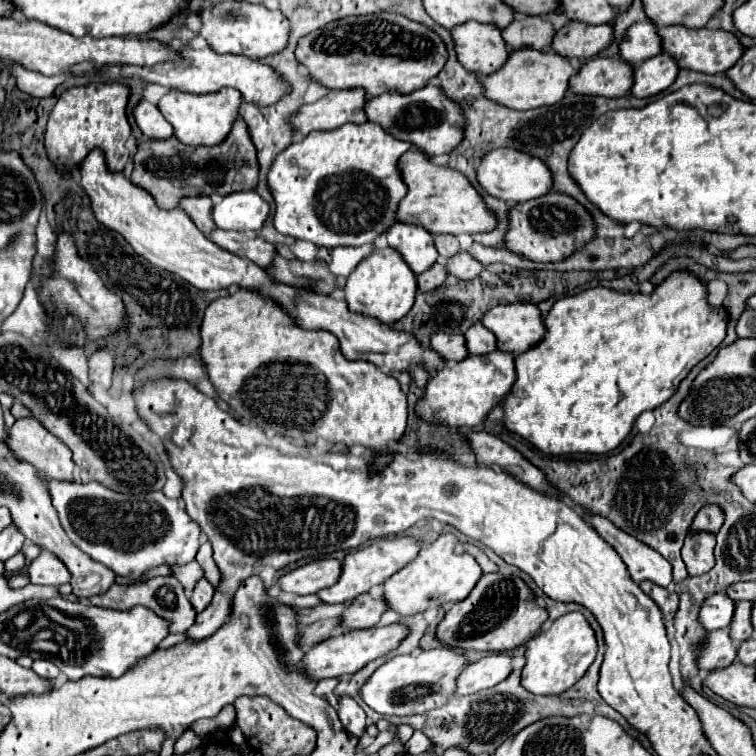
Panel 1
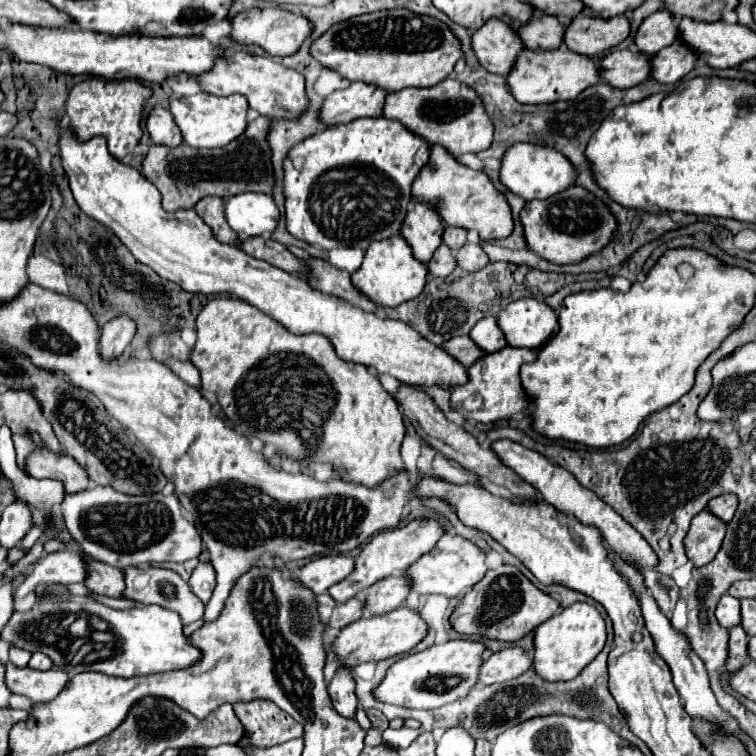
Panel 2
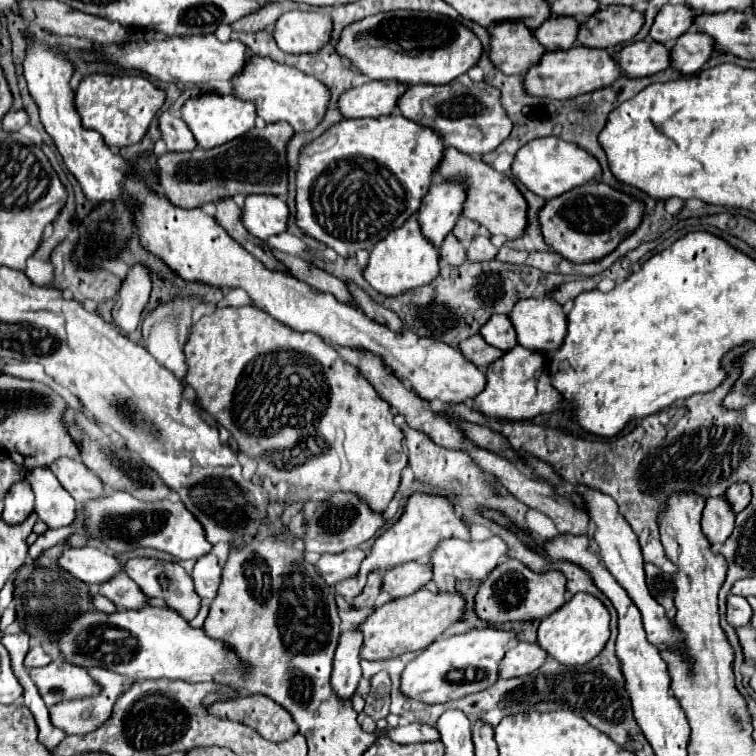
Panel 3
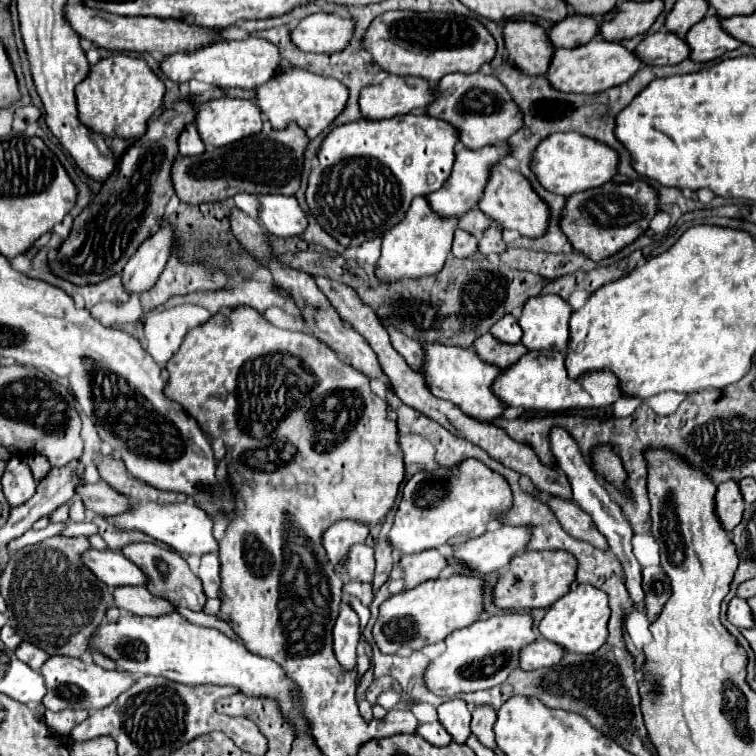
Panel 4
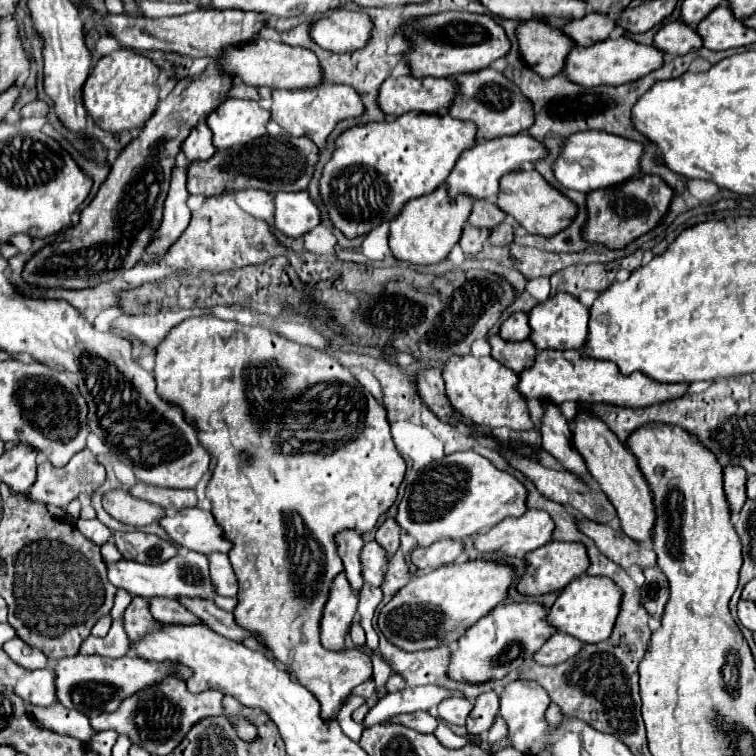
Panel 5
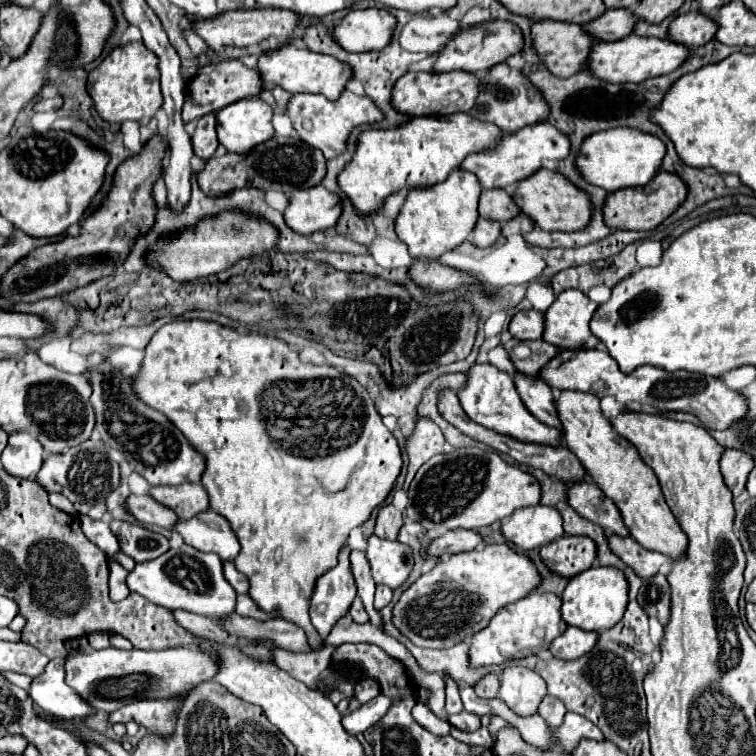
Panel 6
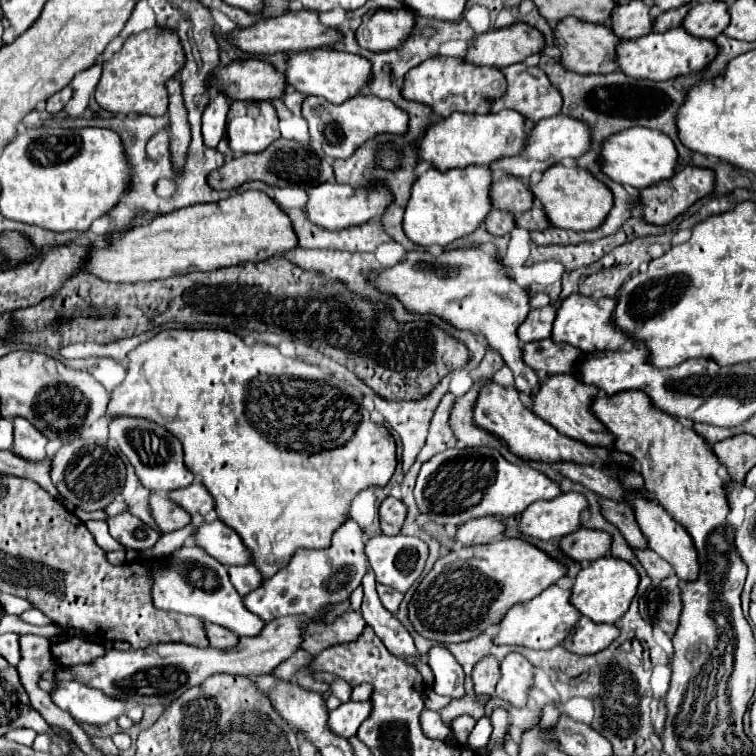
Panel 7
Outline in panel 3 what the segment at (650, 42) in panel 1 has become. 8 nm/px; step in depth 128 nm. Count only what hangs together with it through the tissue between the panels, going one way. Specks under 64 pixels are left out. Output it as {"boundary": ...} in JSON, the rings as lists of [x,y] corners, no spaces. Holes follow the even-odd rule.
{"boundary":[[[666,4],[658,14],[650,28],[650,38],[654,42],[670,46],[676,38],[692,30],[694,12],[686,4]]]}

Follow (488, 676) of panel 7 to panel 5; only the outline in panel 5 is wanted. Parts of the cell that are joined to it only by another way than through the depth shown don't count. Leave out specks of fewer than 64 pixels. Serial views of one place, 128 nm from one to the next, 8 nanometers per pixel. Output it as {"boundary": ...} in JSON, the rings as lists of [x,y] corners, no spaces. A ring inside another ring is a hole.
{"boundary":[[[486,692],[474,700],[474,710],[466,720],[466,730],[472,734],[486,734],[494,724],[498,712],[498,694]]]}

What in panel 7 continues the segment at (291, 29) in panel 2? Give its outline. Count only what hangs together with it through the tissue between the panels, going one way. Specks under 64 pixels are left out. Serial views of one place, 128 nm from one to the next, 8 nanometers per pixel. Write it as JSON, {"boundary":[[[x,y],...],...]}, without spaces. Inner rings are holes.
{"boundary":[[[406,8],[370,10],[362,16],[362,24],[356,28],[356,40],[362,48],[372,52],[392,50],[410,36],[412,26],[414,14]]]}

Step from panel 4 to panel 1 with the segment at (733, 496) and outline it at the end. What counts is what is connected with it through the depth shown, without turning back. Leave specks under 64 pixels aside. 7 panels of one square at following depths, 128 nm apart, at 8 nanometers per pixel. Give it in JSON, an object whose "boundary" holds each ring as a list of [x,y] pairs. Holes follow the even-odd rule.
{"boundary":[[[708,532],[686,536],[686,542],[682,546],[682,560],[690,576],[700,576],[714,568],[714,544],[714,534]]]}

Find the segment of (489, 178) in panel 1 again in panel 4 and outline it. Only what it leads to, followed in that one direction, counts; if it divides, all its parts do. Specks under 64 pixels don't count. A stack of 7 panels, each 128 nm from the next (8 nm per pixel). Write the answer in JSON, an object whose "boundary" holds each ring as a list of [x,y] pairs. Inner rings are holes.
{"boundary":[[[560,132],[544,138],[536,146],[534,156],[530,160],[530,170],[534,172],[542,188],[568,198],[576,192],[590,190],[610,182],[616,174],[616,164],[618,164],[618,154],[606,144],[600,144],[576,132]]]}

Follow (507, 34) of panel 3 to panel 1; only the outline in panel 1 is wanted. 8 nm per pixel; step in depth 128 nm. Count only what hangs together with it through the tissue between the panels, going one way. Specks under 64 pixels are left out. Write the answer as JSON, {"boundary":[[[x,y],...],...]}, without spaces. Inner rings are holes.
{"boundary":[[[464,22],[452,28],[454,50],[460,64],[474,74],[492,74],[508,60],[506,42],[492,24]]]}

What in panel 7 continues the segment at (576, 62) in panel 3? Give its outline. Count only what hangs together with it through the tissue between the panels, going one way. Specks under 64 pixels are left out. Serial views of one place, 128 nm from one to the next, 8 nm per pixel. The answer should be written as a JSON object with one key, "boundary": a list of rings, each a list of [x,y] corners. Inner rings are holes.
{"boundary":[[[674,28],[662,34],[646,34],[636,40],[620,40],[616,46],[616,62],[620,72],[632,78],[646,78],[646,80],[672,80],[680,74],[700,72],[708,66],[716,56],[716,44],[712,40],[692,38],[684,28]]]}

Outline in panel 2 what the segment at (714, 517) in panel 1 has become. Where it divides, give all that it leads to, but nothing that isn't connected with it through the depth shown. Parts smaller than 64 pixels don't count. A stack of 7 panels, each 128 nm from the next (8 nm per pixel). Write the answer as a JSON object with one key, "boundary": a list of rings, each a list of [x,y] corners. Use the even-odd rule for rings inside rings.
{"boundary":[[[722,494],[722,496],[716,496],[708,502],[708,512],[712,512],[716,518],[724,520],[726,524],[732,520],[734,516],[734,510],[738,506],[738,498],[732,496],[732,494]]]}

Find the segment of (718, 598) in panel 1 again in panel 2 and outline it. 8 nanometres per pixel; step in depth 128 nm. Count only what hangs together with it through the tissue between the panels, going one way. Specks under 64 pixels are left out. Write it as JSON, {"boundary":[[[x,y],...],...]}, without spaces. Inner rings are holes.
{"boundary":[[[724,594],[716,606],[714,616],[720,622],[720,626],[724,626],[724,628],[738,626],[740,624],[740,600],[732,598],[730,594]]]}

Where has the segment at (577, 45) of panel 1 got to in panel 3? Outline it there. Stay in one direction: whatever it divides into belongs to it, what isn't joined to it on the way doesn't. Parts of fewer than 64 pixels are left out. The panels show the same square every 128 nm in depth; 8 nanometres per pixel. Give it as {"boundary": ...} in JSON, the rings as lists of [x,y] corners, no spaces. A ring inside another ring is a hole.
{"boundary":[[[624,6],[600,8],[578,28],[578,44],[586,48],[610,48],[632,40],[644,24],[644,14]]]}

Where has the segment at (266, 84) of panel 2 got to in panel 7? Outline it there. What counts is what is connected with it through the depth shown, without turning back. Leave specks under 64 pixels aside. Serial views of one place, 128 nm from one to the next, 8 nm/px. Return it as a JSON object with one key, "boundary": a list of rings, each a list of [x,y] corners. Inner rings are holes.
{"boundary":[[[372,94],[354,96],[342,104],[332,104],[320,96],[306,96],[302,102],[302,116],[308,122],[310,138],[320,142],[324,154],[330,158],[350,158],[360,144],[376,134],[404,134],[408,130],[408,114],[392,102],[380,100]]]}

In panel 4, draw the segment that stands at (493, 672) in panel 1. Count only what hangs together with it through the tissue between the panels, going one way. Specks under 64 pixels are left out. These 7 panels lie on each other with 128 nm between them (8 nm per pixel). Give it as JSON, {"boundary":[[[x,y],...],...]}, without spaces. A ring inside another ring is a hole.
{"boundary":[[[540,633],[537,639],[520,650],[520,668],[522,670],[538,670],[560,662],[564,650],[552,642],[548,642]]]}

